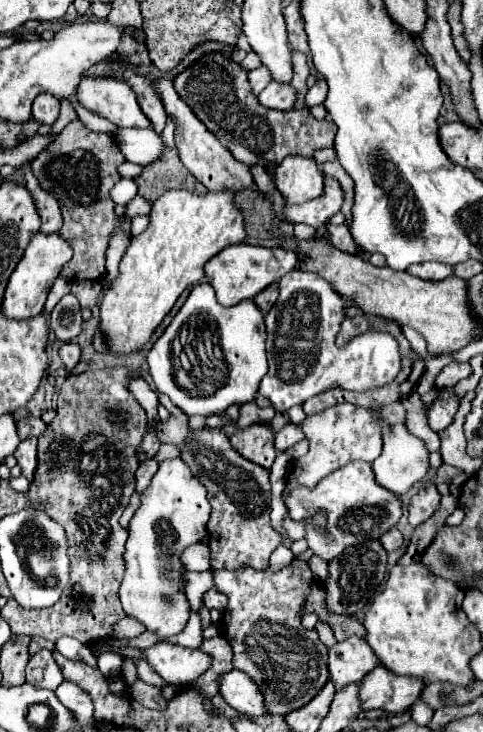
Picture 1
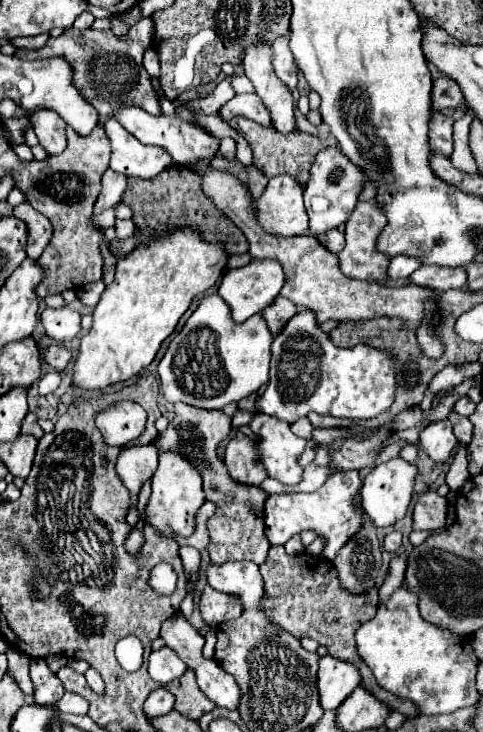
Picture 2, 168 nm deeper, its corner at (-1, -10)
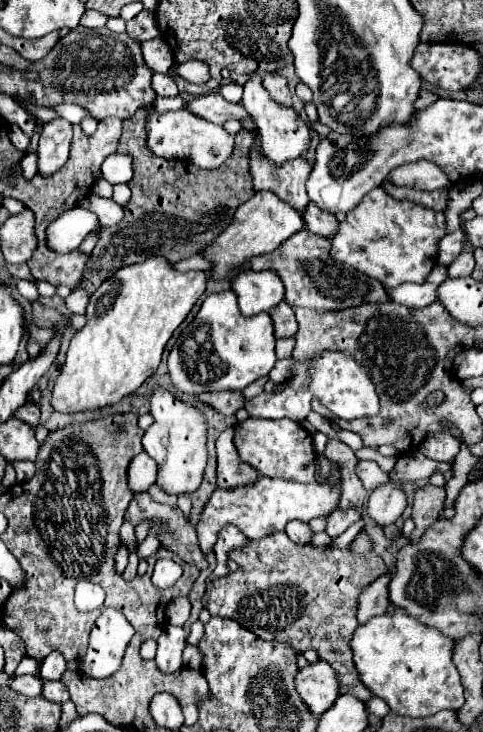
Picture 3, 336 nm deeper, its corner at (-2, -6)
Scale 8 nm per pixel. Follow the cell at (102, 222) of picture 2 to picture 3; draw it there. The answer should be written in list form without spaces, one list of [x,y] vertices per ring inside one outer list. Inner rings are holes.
[[[72,208],[48,226],[48,248],[62,254],[76,250],[86,234],[90,234],[96,226],[96,214],[84,208]]]

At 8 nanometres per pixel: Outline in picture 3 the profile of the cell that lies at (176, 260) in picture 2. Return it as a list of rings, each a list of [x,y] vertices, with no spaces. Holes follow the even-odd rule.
[[[152,256],[142,264],[132,264],[116,270],[112,278],[104,280],[102,286],[90,296],[86,308],[86,326],[74,334],[70,348],[66,352],[66,364],[62,366],[56,386],[52,392],[52,406],[58,412],[80,412],[94,410],[108,404],[120,402],[124,396],[134,392],[152,372],[156,372],[164,346],[174,334],[174,330],[184,322],[194,302],[204,294],[208,284],[206,272],[178,272],[168,258]]]

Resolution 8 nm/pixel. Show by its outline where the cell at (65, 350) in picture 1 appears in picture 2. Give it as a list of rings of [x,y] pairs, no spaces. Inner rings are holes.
[[[51,344],[49,348],[43,350],[41,356],[43,356],[43,360],[45,360],[53,370],[61,372],[61,370],[65,370],[65,366],[67,366],[67,362],[69,362],[71,352],[69,352],[65,346],[61,346],[61,344]]]

